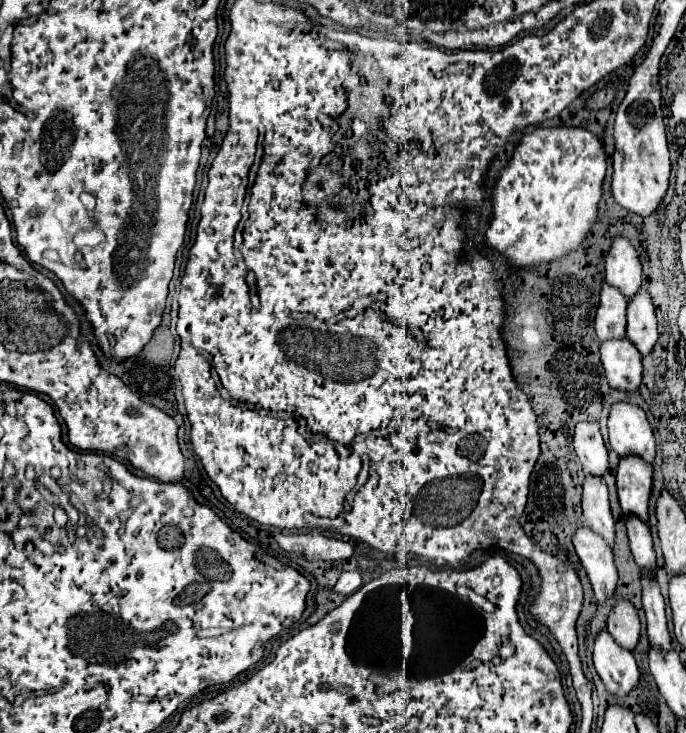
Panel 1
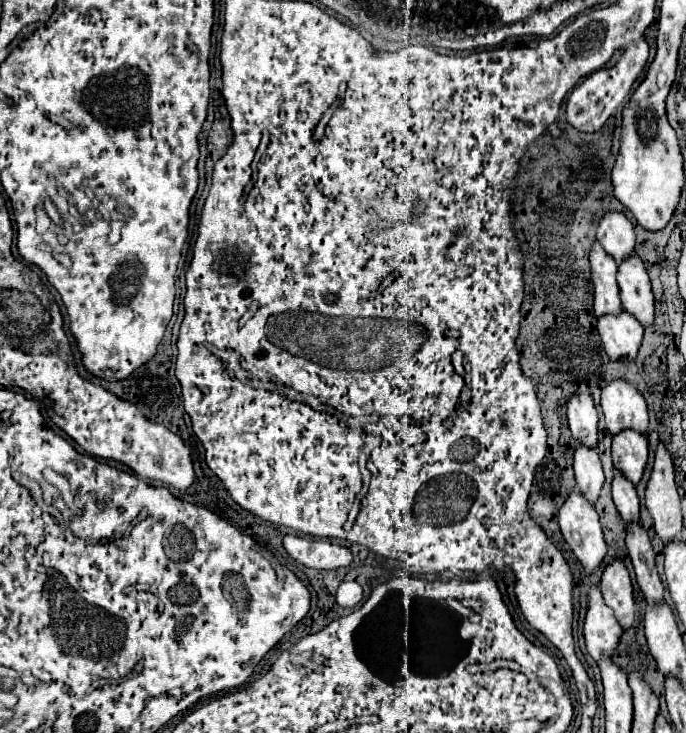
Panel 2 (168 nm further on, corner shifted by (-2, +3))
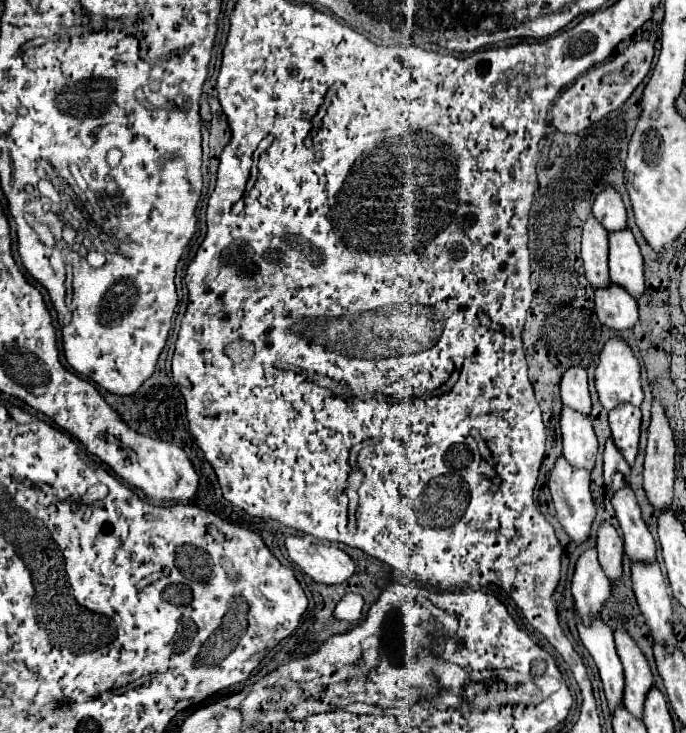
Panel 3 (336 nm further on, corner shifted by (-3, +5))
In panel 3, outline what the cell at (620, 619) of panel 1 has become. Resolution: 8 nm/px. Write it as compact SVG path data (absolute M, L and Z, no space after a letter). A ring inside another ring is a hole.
M602 521L598 531L596 531L596 549L598 549L598 559L602 569L606 571L608 579L618 579L622 575L622 539L618 531L608 523Z

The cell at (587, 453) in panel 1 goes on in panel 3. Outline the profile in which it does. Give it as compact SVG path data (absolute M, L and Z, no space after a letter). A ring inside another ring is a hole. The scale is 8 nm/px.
M574 365L566 369L560 381L560 395L562 395L564 405L574 407L576 411L582 411L586 415L590 413L592 403L590 403L590 393L588 393L588 377L582 365Z

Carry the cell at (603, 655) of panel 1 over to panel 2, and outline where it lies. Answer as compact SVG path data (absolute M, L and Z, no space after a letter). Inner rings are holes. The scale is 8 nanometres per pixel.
M593 587L589 591L589 609L585 615L585 643L587 651L595 661L611 659L617 651L617 645L621 641L621 625L617 623L613 611L603 603L601 589Z

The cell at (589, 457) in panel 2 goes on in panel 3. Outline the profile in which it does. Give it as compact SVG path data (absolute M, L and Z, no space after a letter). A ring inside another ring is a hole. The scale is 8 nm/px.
M562 405L560 411L560 431L562 431L562 445L564 457L574 467L582 467L592 471L594 457L598 451L598 441L592 429L592 419Z

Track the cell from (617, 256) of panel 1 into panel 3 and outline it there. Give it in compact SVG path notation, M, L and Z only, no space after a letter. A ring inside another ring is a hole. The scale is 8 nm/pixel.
M604 187L596 195L592 203L592 213L606 227L608 233L626 227L626 207L622 203L620 193L614 187Z

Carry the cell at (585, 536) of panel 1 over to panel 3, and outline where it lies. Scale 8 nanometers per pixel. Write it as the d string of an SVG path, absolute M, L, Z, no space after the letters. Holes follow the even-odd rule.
M560 455L556 459L552 471L550 471L548 489L550 489L550 495L552 495L554 507L556 507L558 521L562 523L564 531L570 535L570 539L574 543L584 543L588 539L588 531L590 531L592 521L594 521L594 515L596 515L596 507L594 507L592 497L590 497L590 471L572 467L564 459L564 455Z

